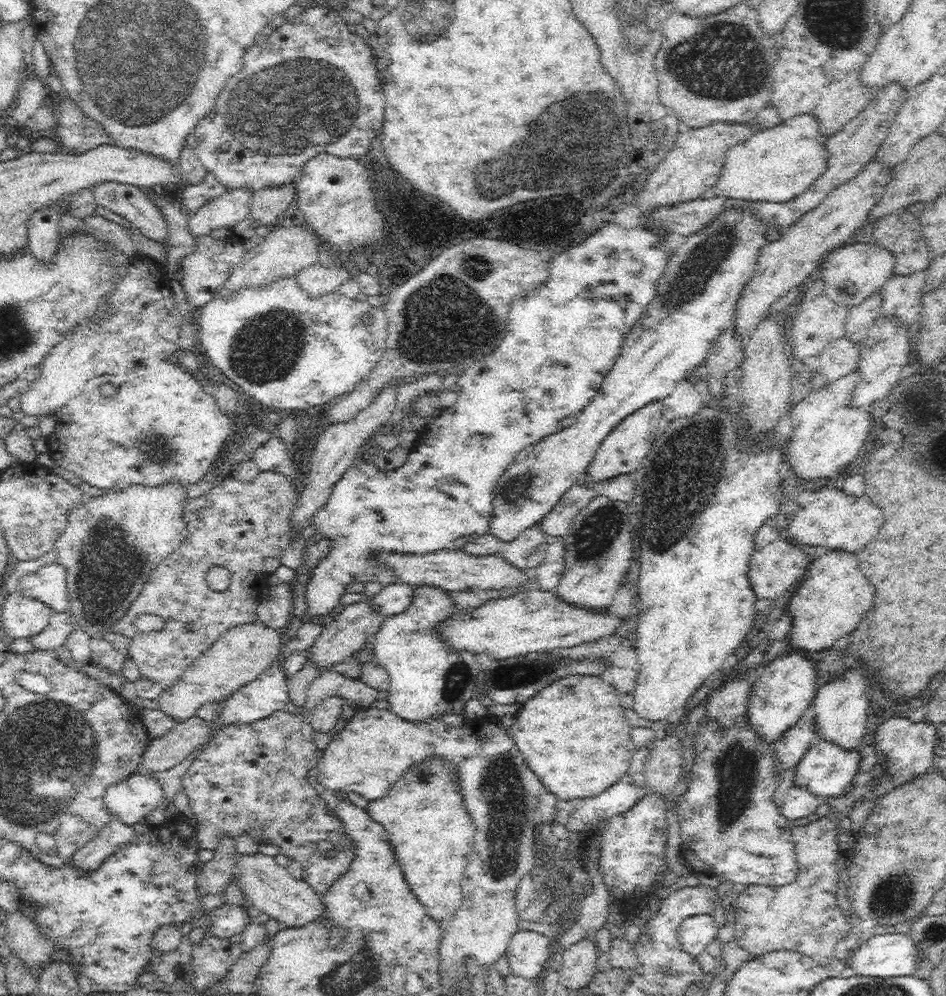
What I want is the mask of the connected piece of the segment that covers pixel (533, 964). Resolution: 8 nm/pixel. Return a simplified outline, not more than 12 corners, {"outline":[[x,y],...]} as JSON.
{"outline":[[518,929],[505,954],[511,970],[542,976],[555,954],[543,934]]}

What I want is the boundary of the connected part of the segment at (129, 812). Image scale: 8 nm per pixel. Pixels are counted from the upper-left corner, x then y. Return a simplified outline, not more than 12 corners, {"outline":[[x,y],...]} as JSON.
{"outline":[[152,773],[108,788],[104,803],[133,829],[163,806],[164,784]]}

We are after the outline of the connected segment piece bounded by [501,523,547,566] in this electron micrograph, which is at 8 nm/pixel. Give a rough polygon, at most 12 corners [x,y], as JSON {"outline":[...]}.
{"outline":[[540,523],[525,528],[503,547],[512,564],[526,566],[528,556],[546,543]]}

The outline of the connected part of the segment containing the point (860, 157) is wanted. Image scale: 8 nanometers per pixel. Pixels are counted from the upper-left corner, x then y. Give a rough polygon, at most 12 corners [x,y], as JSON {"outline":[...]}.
{"outline":[[900,80],[825,139],[827,171],[785,203],[746,202],[785,230],[874,156],[907,97]]}

